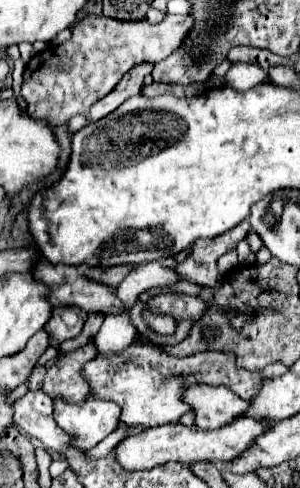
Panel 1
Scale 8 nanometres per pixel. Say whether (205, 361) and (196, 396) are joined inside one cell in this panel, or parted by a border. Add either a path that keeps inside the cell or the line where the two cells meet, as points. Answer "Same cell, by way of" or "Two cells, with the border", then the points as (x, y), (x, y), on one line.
Two cells, with the border (191, 410), (189, 404), (184, 402), (184, 392), (189, 387), (195, 385), (225, 386), (232, 390), (234, 394), (240, 396), (240, 398), (249, 401)

